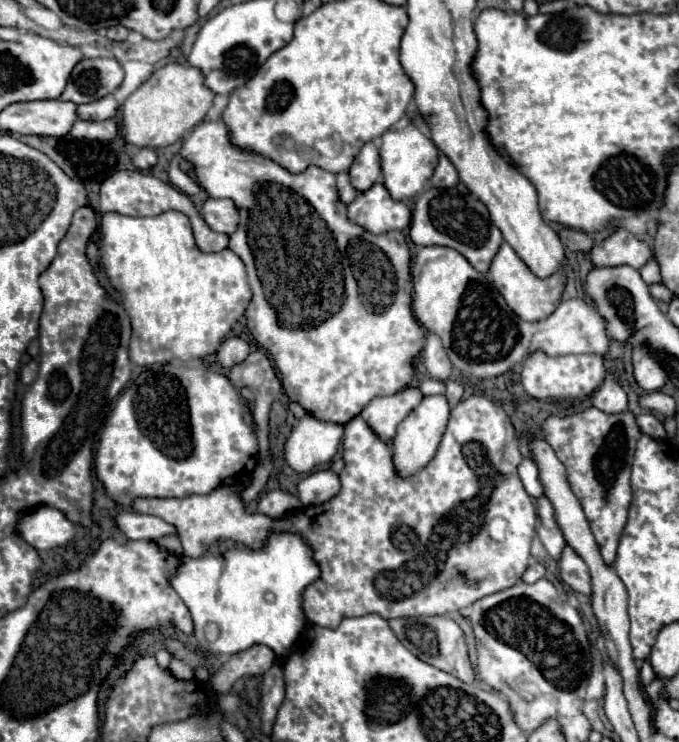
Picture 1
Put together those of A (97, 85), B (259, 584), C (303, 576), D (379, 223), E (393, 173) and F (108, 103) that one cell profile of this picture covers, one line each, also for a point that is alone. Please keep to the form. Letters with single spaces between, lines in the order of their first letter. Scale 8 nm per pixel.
A
B C
D
E
F

